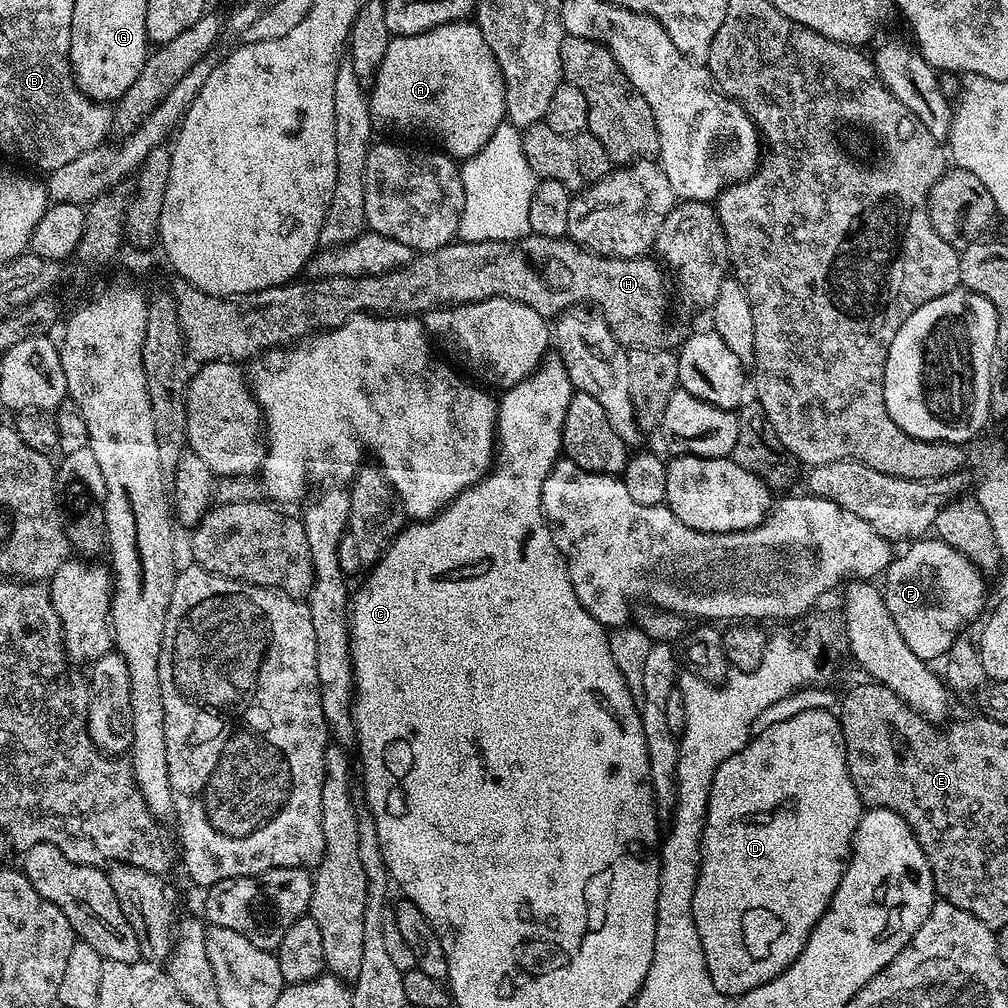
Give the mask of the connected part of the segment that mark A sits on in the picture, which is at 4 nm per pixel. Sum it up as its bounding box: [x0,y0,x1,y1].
[367,22,506,162]

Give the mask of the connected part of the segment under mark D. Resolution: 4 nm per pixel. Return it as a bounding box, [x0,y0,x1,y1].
[694,710,861,998]

